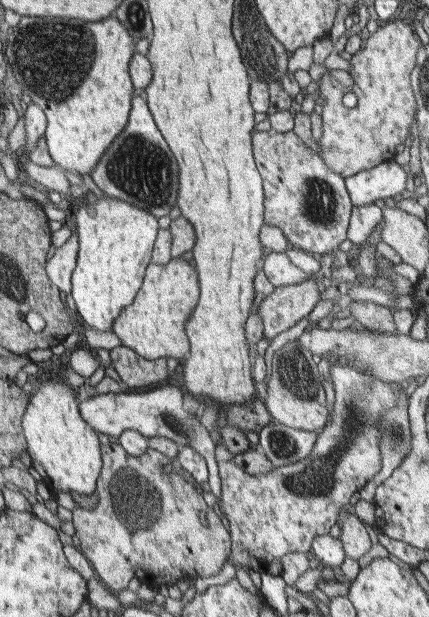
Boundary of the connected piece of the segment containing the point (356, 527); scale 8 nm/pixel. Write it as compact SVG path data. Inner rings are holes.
M351 508L348 511L339 515L340 539L345 548L345 555L352 559L360 559L362 555L366 555L372 547L370 533L364 526L364 522L352 512Z

